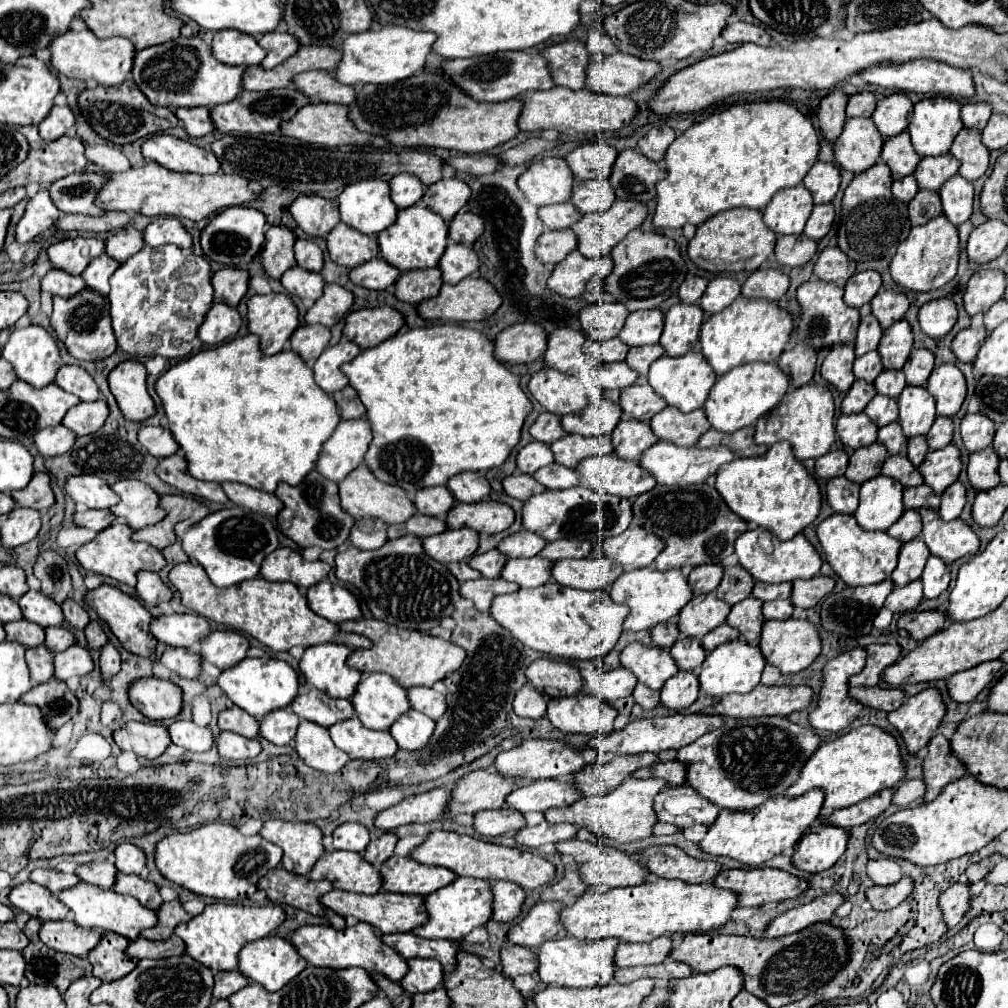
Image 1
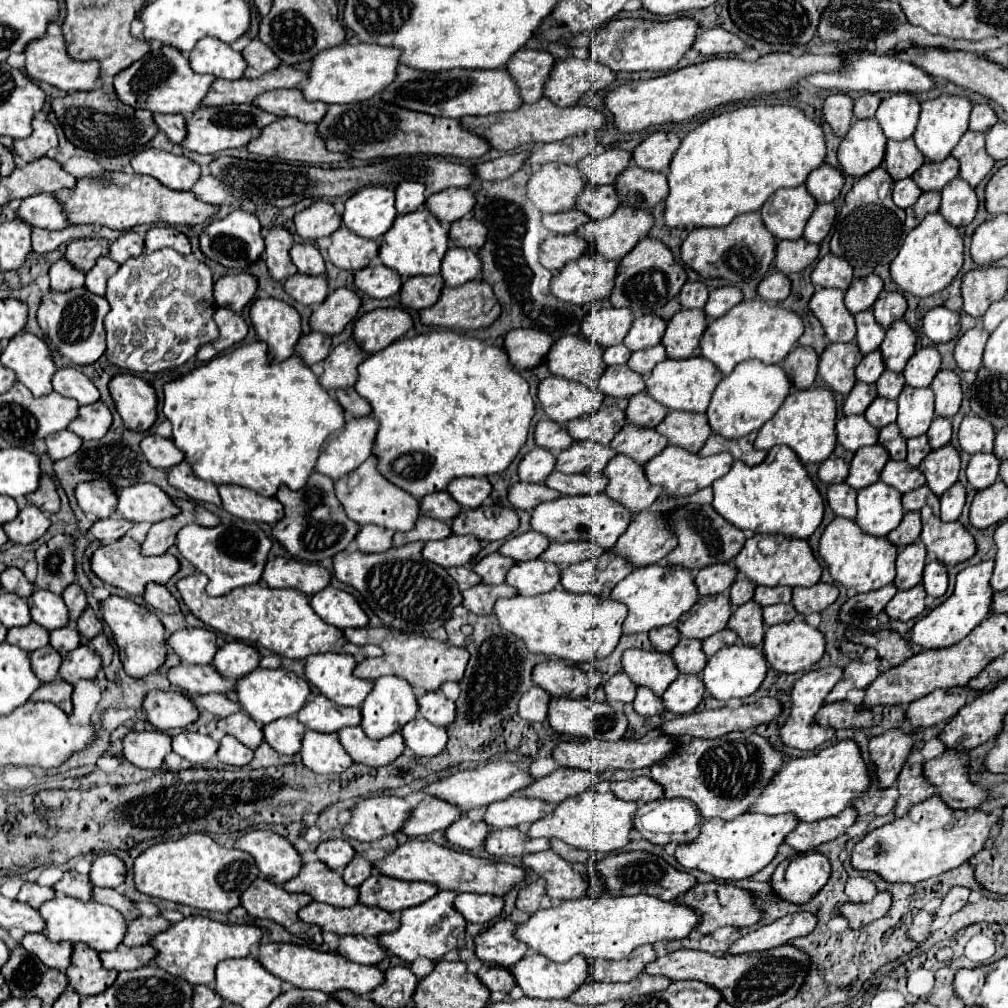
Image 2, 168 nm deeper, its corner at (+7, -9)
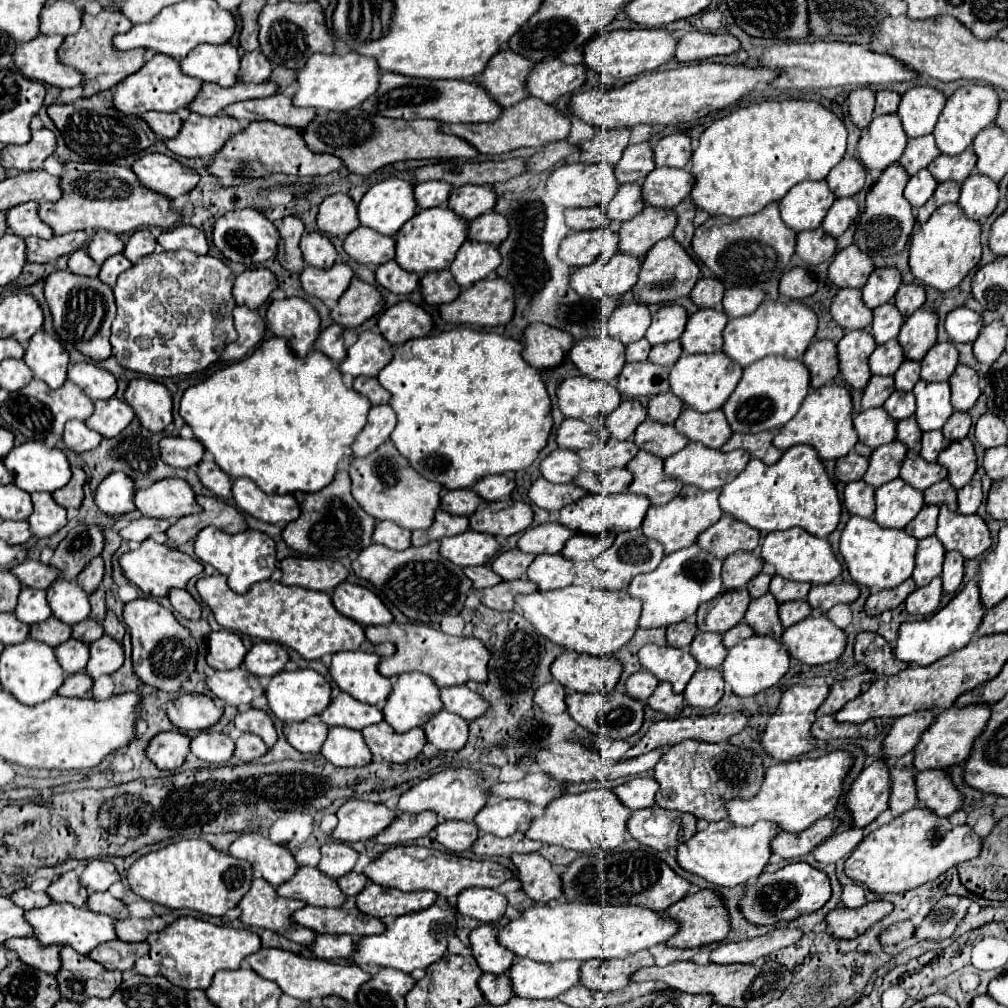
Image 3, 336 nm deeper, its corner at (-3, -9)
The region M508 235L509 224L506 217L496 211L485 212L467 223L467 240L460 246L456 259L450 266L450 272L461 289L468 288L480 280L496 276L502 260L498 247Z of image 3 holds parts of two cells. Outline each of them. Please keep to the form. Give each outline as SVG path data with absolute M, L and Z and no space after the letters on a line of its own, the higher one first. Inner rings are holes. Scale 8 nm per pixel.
M496 211L485 212L467 223L467 239L499 247L509 235L509 224L502 214Z
M467 239L456 253L450 272L461 289L468 288L475 282L496 276L501 260L498 247Z

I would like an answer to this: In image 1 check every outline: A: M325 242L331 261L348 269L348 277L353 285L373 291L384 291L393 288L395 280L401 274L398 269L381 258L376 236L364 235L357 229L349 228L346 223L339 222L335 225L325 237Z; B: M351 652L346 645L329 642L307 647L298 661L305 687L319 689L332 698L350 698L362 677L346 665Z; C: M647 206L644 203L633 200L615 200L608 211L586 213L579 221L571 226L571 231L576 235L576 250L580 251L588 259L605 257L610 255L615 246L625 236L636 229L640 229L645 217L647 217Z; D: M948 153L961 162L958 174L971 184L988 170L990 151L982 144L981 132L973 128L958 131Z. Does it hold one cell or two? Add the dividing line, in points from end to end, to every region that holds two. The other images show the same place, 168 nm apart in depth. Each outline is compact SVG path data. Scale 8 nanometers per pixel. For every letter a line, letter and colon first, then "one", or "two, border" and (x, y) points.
A: two, border (379, 256), (357, 264), (348, 270)
B: one
C: one
D: one

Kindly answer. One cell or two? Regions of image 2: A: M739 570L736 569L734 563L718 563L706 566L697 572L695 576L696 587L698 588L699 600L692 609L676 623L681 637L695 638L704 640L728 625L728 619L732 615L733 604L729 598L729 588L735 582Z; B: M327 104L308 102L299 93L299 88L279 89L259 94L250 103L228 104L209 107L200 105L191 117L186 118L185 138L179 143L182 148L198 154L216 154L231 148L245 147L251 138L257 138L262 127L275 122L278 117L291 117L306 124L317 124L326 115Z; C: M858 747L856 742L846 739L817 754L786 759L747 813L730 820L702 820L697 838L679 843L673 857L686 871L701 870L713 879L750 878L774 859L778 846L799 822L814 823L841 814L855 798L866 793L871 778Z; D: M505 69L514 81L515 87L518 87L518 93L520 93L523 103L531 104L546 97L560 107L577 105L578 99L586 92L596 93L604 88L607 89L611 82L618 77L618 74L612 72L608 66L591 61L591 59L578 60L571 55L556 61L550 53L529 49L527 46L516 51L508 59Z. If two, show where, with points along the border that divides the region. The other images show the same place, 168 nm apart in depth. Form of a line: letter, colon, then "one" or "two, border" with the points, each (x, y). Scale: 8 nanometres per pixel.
A: two, border (727, 592), (713, 594), (699, 597)
B: two, border (248, 104), (255, 105), (264, 112), (273, 113), (277, 117)
C: two, border (747, 813), (765, 813), (768, 815), (789, 813), (799, 821)
D: two, border (557, 61), (551, 67), (542, 86), (543, 96)

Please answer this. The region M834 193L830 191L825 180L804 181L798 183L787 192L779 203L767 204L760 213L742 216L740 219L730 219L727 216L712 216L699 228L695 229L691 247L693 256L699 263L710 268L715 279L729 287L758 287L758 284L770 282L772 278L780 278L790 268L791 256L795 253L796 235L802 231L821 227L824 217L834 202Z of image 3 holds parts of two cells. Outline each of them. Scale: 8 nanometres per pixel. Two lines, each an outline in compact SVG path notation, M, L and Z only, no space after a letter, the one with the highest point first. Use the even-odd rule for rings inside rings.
M825 180L804 181L779 200L780 216L796 233L813 230L821 227L835 198Z
M777 202L767 204L760 213L742 216L740 219L730 219L727 216L712 216L699 228L695 229L691 247L693 256L699 263L710 268L715 279L729 287L758 287L758 284L770 282L772 278L780 278L790 268L791 256L795 253L796 235L787 228L782 220Z

